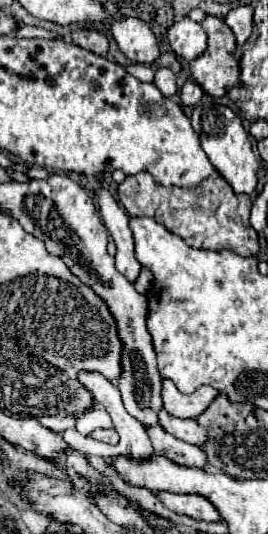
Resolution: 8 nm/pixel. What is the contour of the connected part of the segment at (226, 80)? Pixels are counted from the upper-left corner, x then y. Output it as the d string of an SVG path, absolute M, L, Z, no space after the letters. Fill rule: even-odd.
M207 16L203 20L203 30L207 32L209 36L209 46L207 50L189 62L191 66L191 76L195 78L195 82L209 94L209 96L225 96L231 88L239 88L239 60L235 58L235 36L231 32L231 28L217 16Z

